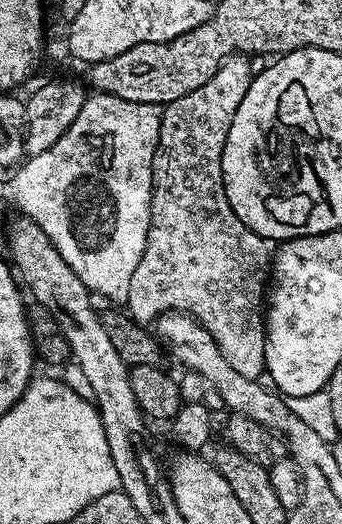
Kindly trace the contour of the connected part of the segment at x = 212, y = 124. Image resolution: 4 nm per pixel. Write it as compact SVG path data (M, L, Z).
M246 54L229 56L218 67L216 74L200 86L200 90L192 90L192 94L184 94L184 98L176 98L176 102L162 108L154 165L150 167L154 175L154 189L150 199L148 238L140 266L136 266L136 274L132 274L130 279L124 308L131 320L143 326L150 326L163 314L185 312L200 321L208 334L212 334L216 346L220 346L220 354L224 354L232 370L244 374L244 378L249 380L258 380L266 372L264 301L268 296L272 248L265 236L257 236L232 210L222 177L224 142L252 79L250 59Z

